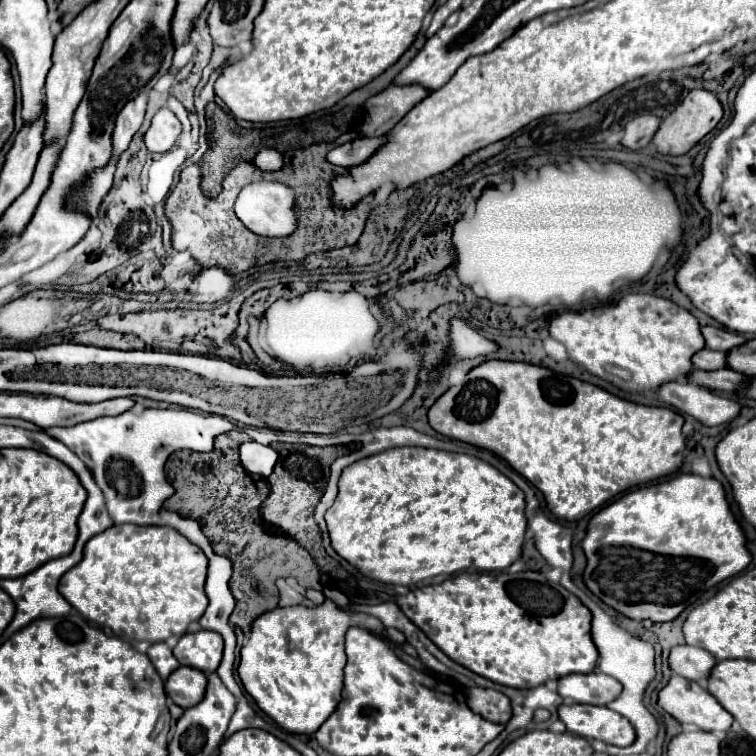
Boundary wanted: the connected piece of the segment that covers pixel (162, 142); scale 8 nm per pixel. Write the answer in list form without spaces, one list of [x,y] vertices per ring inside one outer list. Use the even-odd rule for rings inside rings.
[[[162,107],[154,119],[152,125],[148,129],[148,133],[144,135],[146,147],[150,153],[166,153],[174,147],[178,135],[182,131],[182,123],[178,121],[178,117],[168,109]]]

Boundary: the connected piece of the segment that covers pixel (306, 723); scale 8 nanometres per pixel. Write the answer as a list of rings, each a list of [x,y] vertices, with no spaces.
[[[325,598],[322,605],[316,607],[276,607],[272,611],[262,613],[252,623],[252,633],[248,643],[240,651],[240,665],[238,675],[242,679],[244,689],[252,695],[256,705],[270,715],[280,727],[292,733],[316,733],[320,725],[334,713],[336,705],[342,699],[344,687],[344,667],[346,667],[346,653],[344,653],[344,635],[348,627],[364,627],[376,637],[386,643],[392,643],[386,635],[386,627],[372,615],[364,613],[346,613],[334,605],[334,601]]]

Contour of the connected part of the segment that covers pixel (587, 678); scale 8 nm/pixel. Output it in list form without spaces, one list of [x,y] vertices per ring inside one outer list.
[[[588,673],[588,675],[566,675],[558,679],[558,693],[564,699],[572,699],[576,703],[588,705],[608,705],[622,691],[622,685],[604,673]]]

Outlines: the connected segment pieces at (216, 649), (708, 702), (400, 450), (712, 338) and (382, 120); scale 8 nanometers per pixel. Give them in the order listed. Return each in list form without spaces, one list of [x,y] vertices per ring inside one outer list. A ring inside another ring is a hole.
[[[202,629],[196,633],[184,633],[174,647],[174,657],[180,665],[194,667],[202,673],[212,673],[222,661],[222,647],[224,641],[218,633]]]
[[[672,675],[672,679],[668,681],[668,685],[658,693],[658,705],[670,713],[676,721],[680,723],[694,723],[696,727],[700,727],[702,731],[708,731],[716,735],[716,739],[721,742],[726,738],[728,730],[734,726],[734,731],[738,732],[739,729],[743,730],[740,727],[740,724],[706,691],[702,689],[698,683],[694,681],[688,681],[684,677],[678,677],[678,675]]]
[[[394,447],[376,455],[370,455],[366,459],[356,461],[354,465],[348,465],[342,475],[340,475],[340,483],[338,483],[338,497],[334,501],[334,505],[326,511],[326,525],[328,525],[328,535],[330,535],[330,545],[332,549],[344,557],[350,565],[354,565],[362,575],[380,581],[380,583],[388,583],[388,585],[406,585],[412,587],[424,579],[432,579],[438,575],[452,575],[456,571],[468,569],[472,565],[472,569],[476,571],[497,572],[506,569],[508,565],[512,565],[522,551],[522,543],[524,543],[524,531],[526,531],[526,517],[524,517],[524,493],[508,479],[504,477],[496,467],[488,465],[486,461],[472,457],[472,455],[464,455],[464,453],[450,453],[450,451],[438,451],[438,449],[426,449],[426,447]]]
[[[702,327],[702,335],[706,339],[706,347],[710,347],[714,351],[730,351],[732,347],[738,347],[748,341],[744,335],[730,333],[720,327]]]
[[[392,85],[366,103],[366,119],[360,131],[366,137],[386,135],[414,105],[426,97],[422,85]]]

